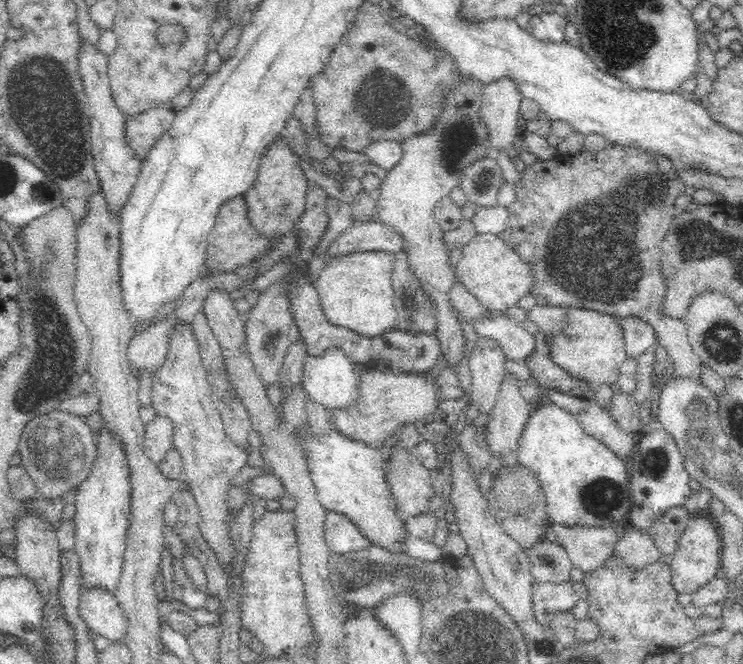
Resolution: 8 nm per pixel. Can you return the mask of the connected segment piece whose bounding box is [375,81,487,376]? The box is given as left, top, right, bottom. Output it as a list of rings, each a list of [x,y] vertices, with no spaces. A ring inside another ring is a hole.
[[[463,81],[448,97],[443,117],[431,133],[410,137],[401,143],[402,160],[388,171],[375,194],[376,220],[400,235],[401,252],[404,253],[409,274],[416,278],[432,306],[436,321],[434,336],[440,348],[437,365],[456,373],[456,376],[460,362],[466,356],[468,340],[451,300],[452,288],[457,282],[455,268],[450,262],[451,249],[447,244],[446,231],[433,212],[438,200],[459,184],[464,168],[487,156],[484,154],[484,129],[480,128],[478,117],[483,86],[472,83]]]

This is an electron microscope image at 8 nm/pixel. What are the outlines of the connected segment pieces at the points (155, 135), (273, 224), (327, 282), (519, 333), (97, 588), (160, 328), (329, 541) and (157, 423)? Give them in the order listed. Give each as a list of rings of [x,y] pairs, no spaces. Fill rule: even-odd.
[[[186,88],[172,100],[125,119],[125,139],[141,161],[148,156],[150,149],[171,126],[175,114],[189,104],[192,94],[193,90]]]
[[[276,139],[260,158],[256,178],[250,190],[242,195],[248,222],[256,233],[268,240],[274,240],[276,237],[280,238],[295,231],[295,224],[305,211],[309,183],[297,160],[292,149],[282,139]]]
[[[390,250],[351,252],[326,263],[314,286],[319,294],[321,308],[328,322],[349,328],[366,337],[378,337],[394,329],[397,322],[397,313],[394,307],[395,291],[392,285],[394,267],[395,253]]]
[[[488,315],[475,324],[474,330],[480,337],[498,340],[508,360],[528,362],[531,356],[537,353],[534,334],[507,316],[495,315],[490,319]]]
[[[80,574],[78,580],[78,603],[76,608],[82,621],[86,623],[86,626],[88,626],[90,630],[107,637],[109,640],[123,638],[124,615],[122,615],[120,607],[118,606],[115,593],[107,586],[103,586],[103,583],[83,582],[82,574]]]
[[[157,321],[143,333],[134,334],[129,343],[127,356],[130,364],[154,370],[164,358],[166,352],[165,327],[168,322]]]
[[[326,510],[323,529],[325,543],[331,552],[344,553],[369,545],[356,525],[337,512]]]
[[[160,413],[144,426],[143,453],[155,465],[160,463],[172,446],[172,428],[172,420],[168,415],[160,415]]]

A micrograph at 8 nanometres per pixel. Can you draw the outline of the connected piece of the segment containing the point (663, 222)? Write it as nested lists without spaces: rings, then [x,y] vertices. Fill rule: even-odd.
[[[614,143],[609,150],[605,148],[596,152],[583,150],[574,155],[557,155],[548,160],[536,159],[525,166],[523,172],[520,172],[520,180],[514,186],[516,200],[505,207],[507,216],[505,226],[497,235],[514,249],[514,252],[520,256],[520,260],[524,261],[524,264],[528,265],[529,274],[532,274],[533,279],[529,286],[529,292],[536,299],[536,305],[587,307],[588,309],[608,312],[608,314],[620,318],[630,314],[638,314],[654,328],[658,344],[661,347],[664,346],[670,357],[672,357],[674,368],[676,368],[674,370],[674,379],[690,379],[696,385],[702,386],[704,383],[700,377],[701,359],[696,355],[696,351],[692,349],[692,344],[688,339],[686,322],[683,318],[674,316],[672,312],[668,311],[668,280],[664,277],[661,267],[661,248],[659,244],[665,239],[670,230],[679,208],[678,198],[680,195],[684,195],[687,186],[679,174],[680,170],[666,154],[662,154],[659,150],[653,150],[653,148],[649,150],[646,146],[634,146],[632,144]]]

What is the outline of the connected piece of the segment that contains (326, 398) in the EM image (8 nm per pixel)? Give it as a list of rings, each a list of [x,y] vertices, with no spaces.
[[[328,347],[321,354],[307,354],[300,381],[311,401],[323,403],[324,407],[342,407],[356,394],[353,366],[340,347]]]

